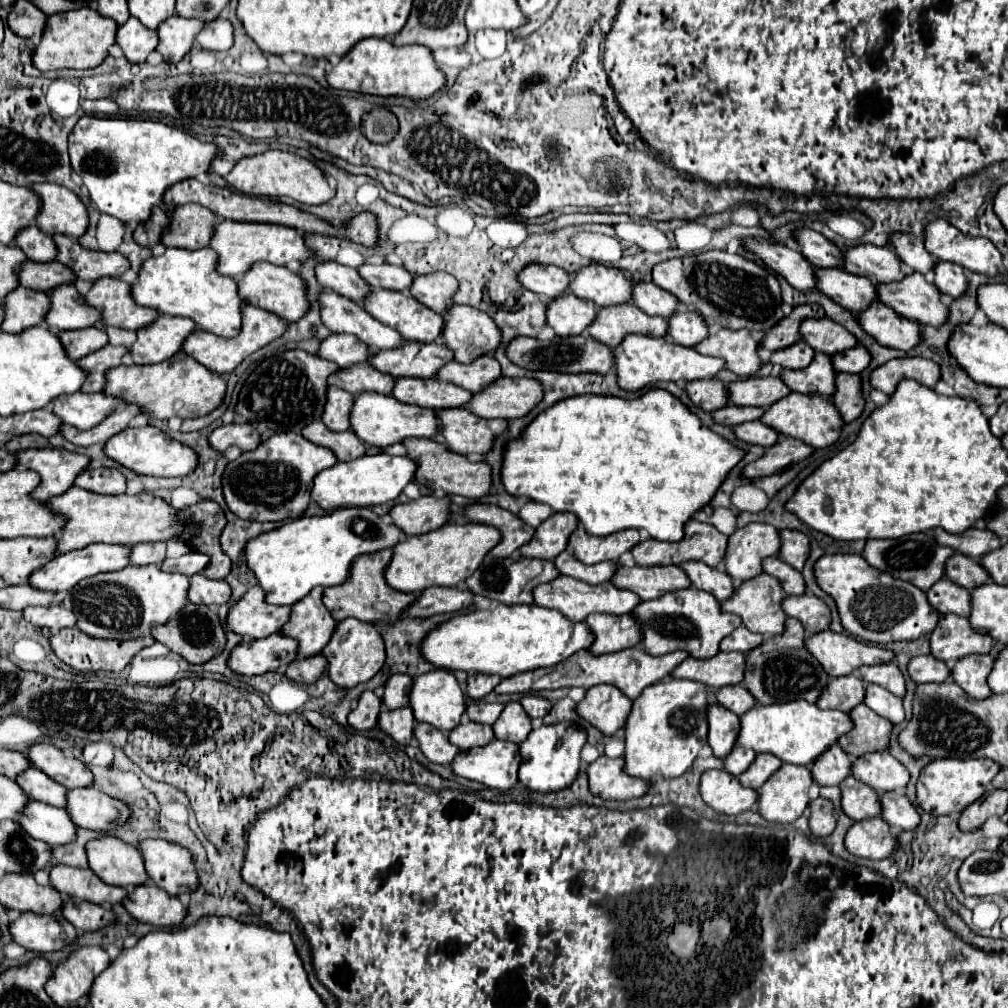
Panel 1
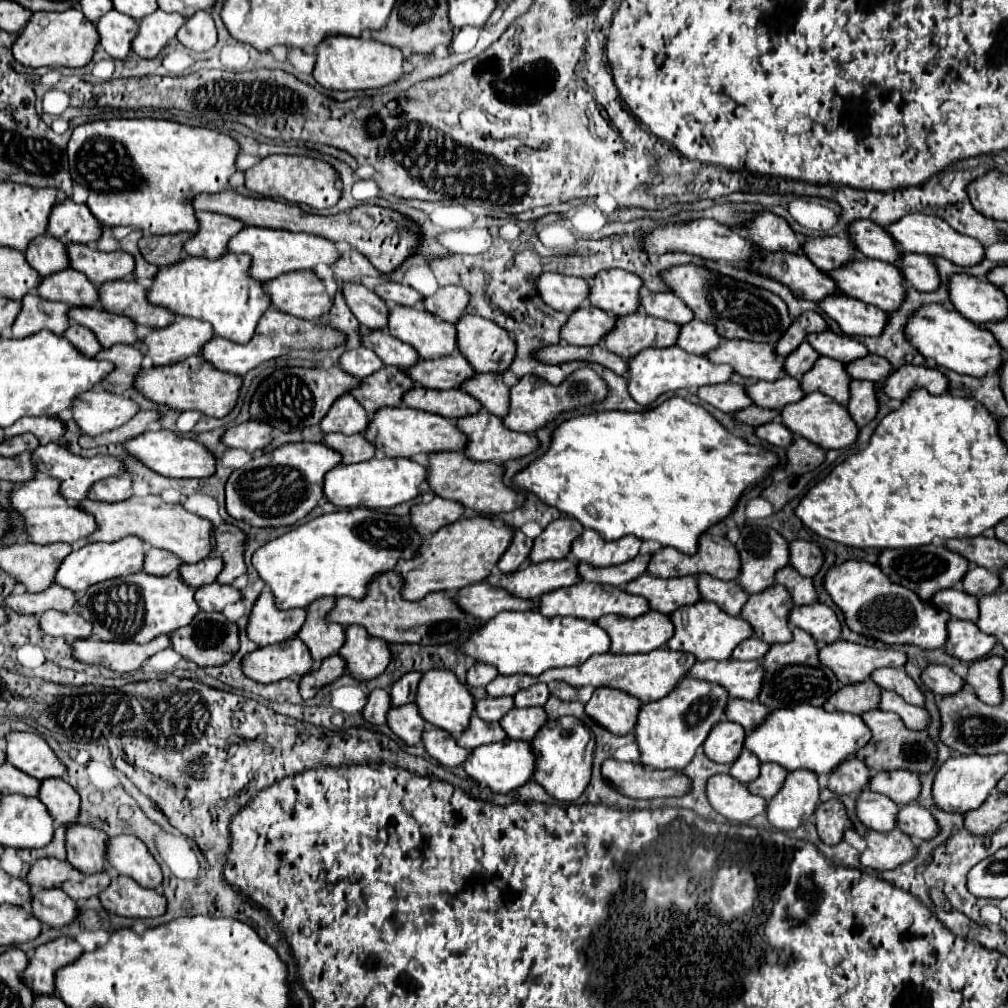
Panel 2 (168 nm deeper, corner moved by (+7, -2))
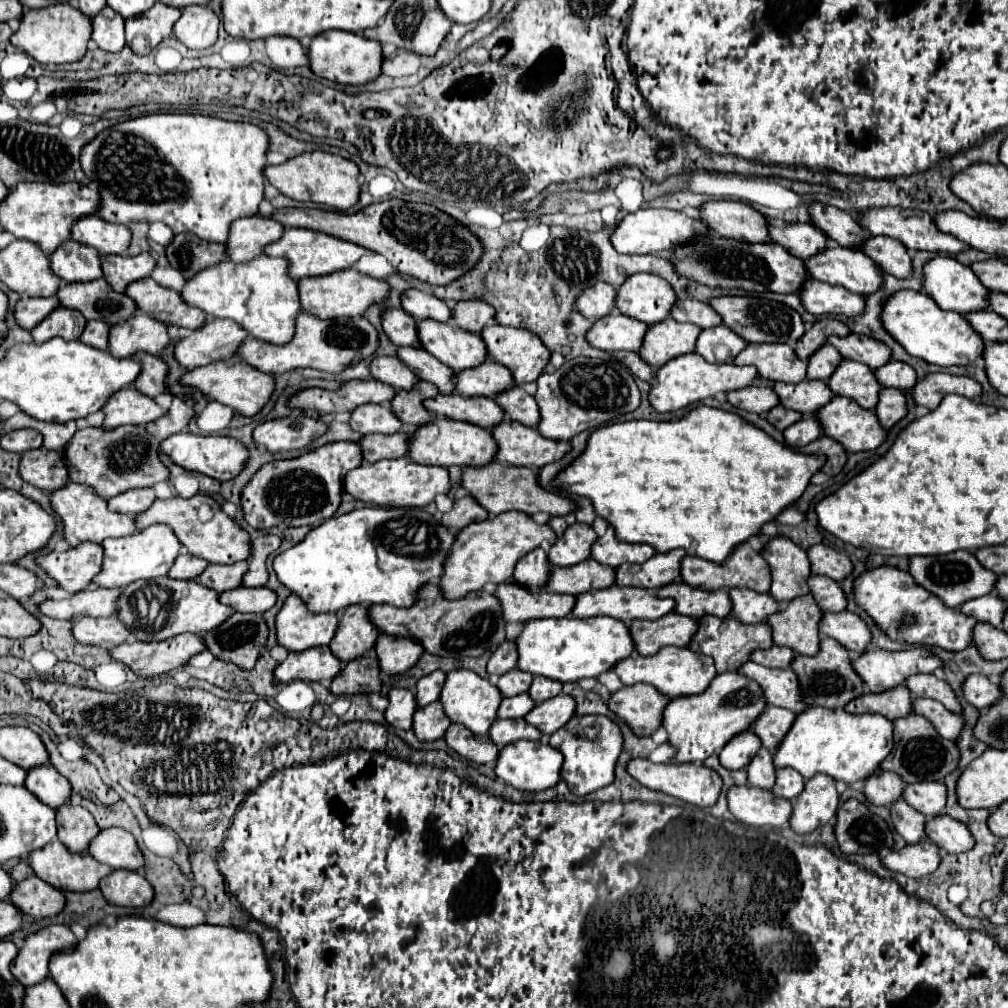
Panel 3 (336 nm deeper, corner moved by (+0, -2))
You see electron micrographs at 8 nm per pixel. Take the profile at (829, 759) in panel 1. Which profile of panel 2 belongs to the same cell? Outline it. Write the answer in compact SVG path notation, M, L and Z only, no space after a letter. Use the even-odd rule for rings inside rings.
M846 758L828 776L828 788L836 794L858 794L870 780L870 772L858 758Z

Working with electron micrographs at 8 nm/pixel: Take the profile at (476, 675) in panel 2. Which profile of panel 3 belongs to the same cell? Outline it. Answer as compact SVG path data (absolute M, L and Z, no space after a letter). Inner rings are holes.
M505 640L491 656L489 664L487 664L487 672L489 674L505 674L509 670L513 670L517 666L517 644L515 640Z

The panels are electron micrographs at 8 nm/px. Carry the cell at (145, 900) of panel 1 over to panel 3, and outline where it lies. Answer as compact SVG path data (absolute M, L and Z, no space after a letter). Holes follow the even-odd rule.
M113 870L99 882L99 890L117 906L147 906L153 900L153 888L137 870Z

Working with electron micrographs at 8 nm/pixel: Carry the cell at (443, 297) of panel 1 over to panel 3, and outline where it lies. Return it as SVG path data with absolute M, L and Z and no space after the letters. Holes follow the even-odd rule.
M467 300L467 302L459 302L453 308L453 320L459 328L473 332L473 334L481 334L481 330L489 324L493 324L495 320L495 308L489 306L487 302L481 300Z

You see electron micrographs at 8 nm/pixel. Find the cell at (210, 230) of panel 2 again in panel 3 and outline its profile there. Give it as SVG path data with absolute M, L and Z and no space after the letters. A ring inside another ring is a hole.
M255 214L253 218L239 218L233 222L227 240L227 258L233 262L251 262L263 254L263 248L277 242L283 236L285 226L275 218L263 218Z

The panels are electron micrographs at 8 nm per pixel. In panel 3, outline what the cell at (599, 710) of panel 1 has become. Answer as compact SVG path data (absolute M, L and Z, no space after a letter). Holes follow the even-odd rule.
M633 684L633 686L623 686L619 692L611 696L609 710L615 712L621 720L625 720L637 736L653 736L661 726L661 716L669 700L671 700L669 696L657 692L655 686L651 684Z

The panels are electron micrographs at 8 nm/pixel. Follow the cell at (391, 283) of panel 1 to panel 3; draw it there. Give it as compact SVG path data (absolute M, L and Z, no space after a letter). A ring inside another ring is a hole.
M415 288L407 290L401 296L401 304L403 304L403 310L409 312L417 322L421 320L449 322L453 318L453 310L443 300L423 290L415 290Z

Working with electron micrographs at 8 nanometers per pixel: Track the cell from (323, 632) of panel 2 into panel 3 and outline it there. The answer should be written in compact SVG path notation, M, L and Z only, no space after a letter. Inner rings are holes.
M349 606L329 648L347 664L373 650L379 634L379 628L369 620L369 606Z

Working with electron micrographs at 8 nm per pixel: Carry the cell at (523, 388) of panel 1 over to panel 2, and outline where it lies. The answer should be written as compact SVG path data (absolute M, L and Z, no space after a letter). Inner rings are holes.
M582 368L574 372L570 378L566 378L562 386L550 386L546 380L538 376L524 376L520 378L518 384L510 388L510 408L508 408L508 414L502 418L502 424L516 432L534 432L546 422L554 420L560 412L598 402L604 396L606 396L606 384L590 368Z

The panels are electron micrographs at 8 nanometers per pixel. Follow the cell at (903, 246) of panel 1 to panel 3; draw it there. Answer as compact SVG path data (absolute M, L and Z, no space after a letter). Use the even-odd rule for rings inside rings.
M821 202L809 204L811 224L817 226L827 238L839 242L839 246L853 248L853 242L861 242L867 234L861 230L859 222L849 214L835 206L825 206Z

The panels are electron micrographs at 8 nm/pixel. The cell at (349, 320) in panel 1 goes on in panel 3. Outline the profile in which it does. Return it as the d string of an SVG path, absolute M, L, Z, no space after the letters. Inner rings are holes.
M399 348L399 358L425 382L433 382L441 394L455 392L455 370L437 362L423 348Z

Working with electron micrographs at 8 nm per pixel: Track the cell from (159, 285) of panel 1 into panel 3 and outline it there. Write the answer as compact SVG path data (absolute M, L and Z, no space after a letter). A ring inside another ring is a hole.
M265 254L247 264L225 260L223 264L203 270L185 284L181 296L187 304L201 308L209 316L231 318L239 322L251 336L271 344L291 342L297 316L301 314L299 288L297 280L289 276L289 260L271 258Z

